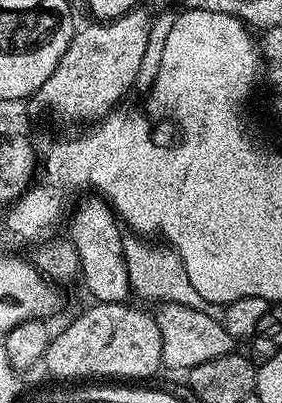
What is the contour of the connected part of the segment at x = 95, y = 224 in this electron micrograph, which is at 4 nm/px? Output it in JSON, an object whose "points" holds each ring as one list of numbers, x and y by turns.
{"points":[[90,198,93,199,85,201,77,210,75,208,72,211,69,220,71,226,67,231,73,247,79,252,81,281,96,303,126,303,131,291,130,277,127,276,125,238,121,236,122,227,112,207,103,198]]}

